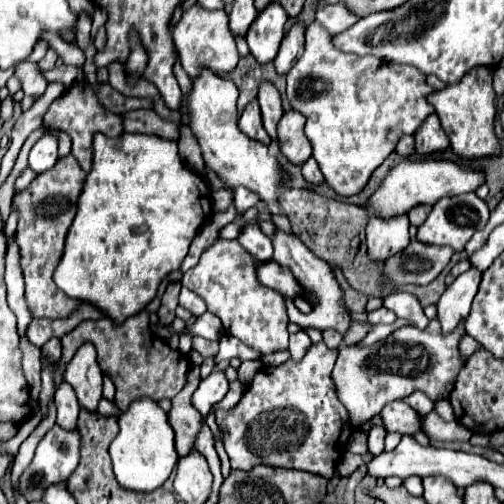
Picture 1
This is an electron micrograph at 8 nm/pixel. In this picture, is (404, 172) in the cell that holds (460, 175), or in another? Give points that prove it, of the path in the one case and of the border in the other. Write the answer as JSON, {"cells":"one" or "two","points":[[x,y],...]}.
{"cells":"one","points":[[432,172]]}

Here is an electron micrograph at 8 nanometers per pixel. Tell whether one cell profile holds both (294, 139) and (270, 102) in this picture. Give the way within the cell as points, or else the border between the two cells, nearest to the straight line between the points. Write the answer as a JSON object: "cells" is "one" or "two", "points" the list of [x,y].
{"cells":"two","points":[[278,145],[278,122],[282,119],[282,116],[284,115],[285,111]]}

